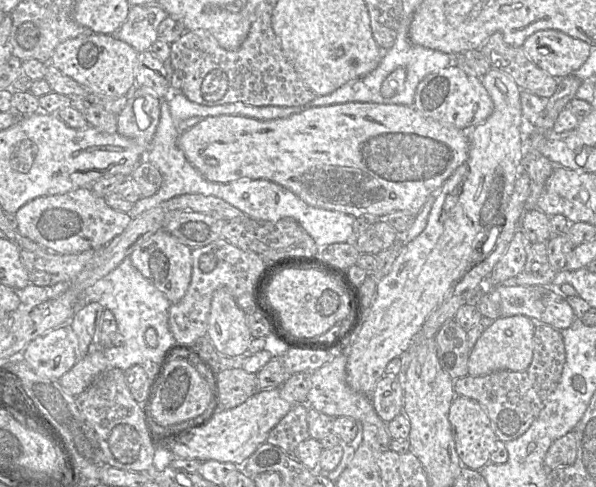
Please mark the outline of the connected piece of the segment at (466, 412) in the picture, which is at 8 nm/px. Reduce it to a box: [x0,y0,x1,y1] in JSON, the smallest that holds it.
[449,396,497,470]

